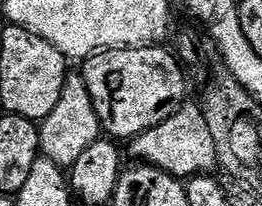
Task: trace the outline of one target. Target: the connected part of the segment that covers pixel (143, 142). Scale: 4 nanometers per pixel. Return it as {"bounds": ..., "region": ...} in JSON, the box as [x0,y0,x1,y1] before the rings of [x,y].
{"bounds":[130,104,216,180],"region":[[[185,104],[169,120],[149,128],[136,138],[130,139],[131,154],[136,163],[156,166],[166,174],[180,180],[188,180],[196,175],[210,175],[216,169],[215,141],[209,132],[209,124],[203,115],[202,105]]]}

